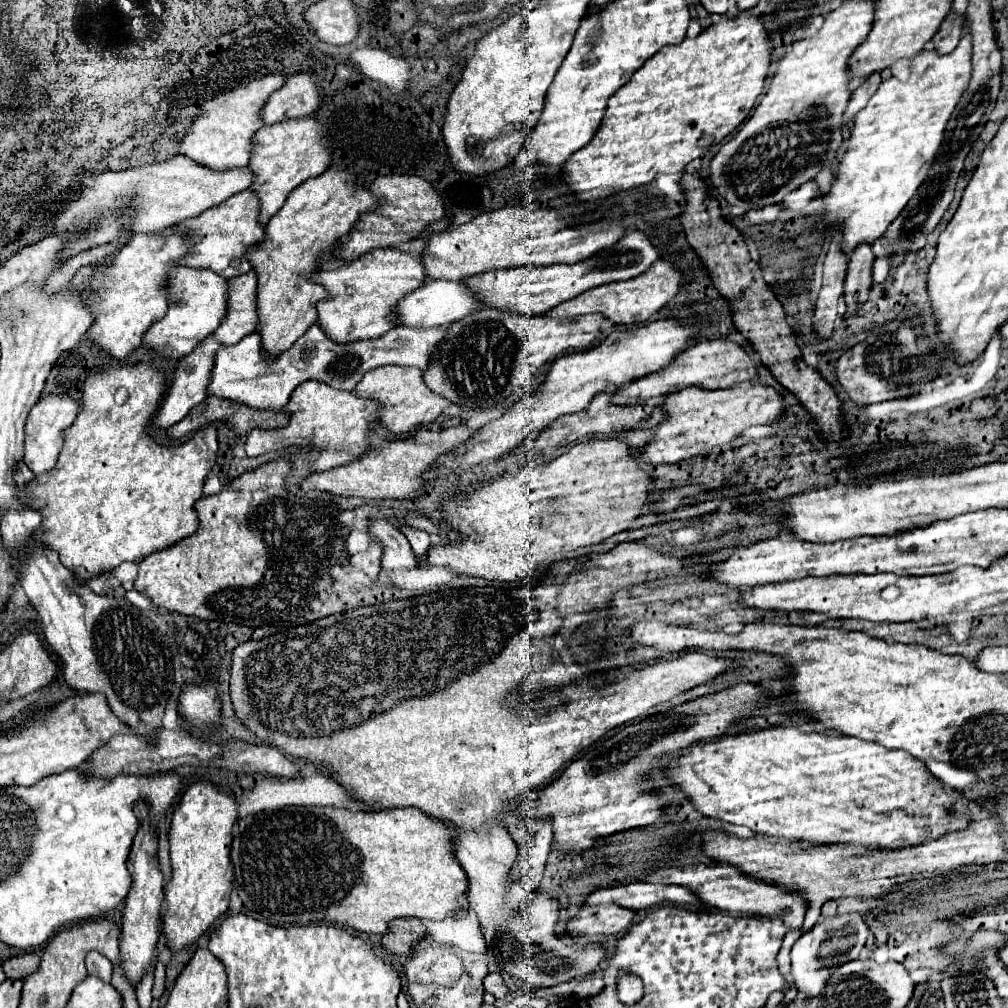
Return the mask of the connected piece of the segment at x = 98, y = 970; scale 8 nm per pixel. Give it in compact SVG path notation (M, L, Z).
M90 952L86 956L86 968L88 968L88 974L98 976L102 982L110 982L112 978L112 962L104 958L100 952Z

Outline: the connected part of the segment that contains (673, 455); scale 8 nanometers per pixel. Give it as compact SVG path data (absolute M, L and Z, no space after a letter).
M760 384L736 386L726 390L696 390L688 388L676 394L670 394L660 408L668 414L664 422L660 422L650 440L644 446L644 460L652 466L658 464L676 464L680 460L692 458L702 450L712 450L714 446L728 444L748 426L756 424L772 424L782 416L782 398L774 388L766 388Z

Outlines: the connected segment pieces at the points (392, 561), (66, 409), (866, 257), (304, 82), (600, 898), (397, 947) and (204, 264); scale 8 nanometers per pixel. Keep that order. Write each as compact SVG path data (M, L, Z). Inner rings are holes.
M374 518L368 522L368 534L372 540L382 544L382 568L398 570L398 568L414 568L418 560L406 540L406 536L394 528L388 520Z
M46 394L42 396L30 410L26 418L26 438L24 438L24 462L34 474L44 474L52 470L60 446L62 446L62 432L74 422L76 414L80 412L78 402L74 402L66 394Z
M864 244L850 254L846 284L844 284L844 300L848 316L856 314L868 300L868 292L872 288L872 264L874 256L870 244Z
M296 74L286 78L280 90L270 94L262 106L260 116L266 126L272 126L290 118L310 116L316 106L320 106L320 94L318 86L312 80L312 74Z
M632 882L626 886L614 886L614 888L600 888L586 896L586 906L598 906L598 904L618 904L620 908L628 908L634 912L654 908L654 906L666 906L666 904L678 904L678 906L702 906L702 902L688 892L684 886L666 886L666 884L646 884L646 882Z
M398 918L388 924L388 934L380 938L380 948L388 954L406 958L406 954L410 954L410 946L416 944L422 936L424 928L418 918Z
M238 192L232 198L224 200L220 206L212 206L204 210L200 216L188 218L180 224L174 224L164 230L164 236L182 234L192 240L184 258L178 260L178 266L188 268L210 268L222 278L242 276L250 270L250 262L244 258L250 246L256 246L264 238L264 226L258 224L258 198L250 192Z

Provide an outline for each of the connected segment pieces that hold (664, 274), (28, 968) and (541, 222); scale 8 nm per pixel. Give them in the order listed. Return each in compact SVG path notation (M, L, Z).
M658 260L644 274L640 274L632 280L610 282L610 284L602 284L592 290L586 290L586 292L578 294L576 298L566 300L566 302L558 304L556 308L548 310L544 316L574 318L574 316L582 316L582 314L600 312L606 320L610 320L614 324L640 324L640 322L646 322L652 314L656 314L680 290L680 284L682 284L682 272L676 270L666 260Z
M28 952L28 954L6 960L2 966L4 966L4 972L10 980L22 980L40 966L40 956L34 952Z
M507 206L494 210L494 212L484 212L476 218L472 218L466 224L450 224L444 232L432 232L428 236L426 248L422 252L422 262L426 276L432 280L464 280L474 274L482 274L488 270L500 270L500 268L516 268L516 266L548 266L548 264L576 264L578 260L586 260L592 254L596 254L602 248L612 246L618 238L624 236L624 228L616 224L606 224L604 230L596 230L596 224L586 226L580 230L579 226L562 226L562 220L558 218L556 210L536 210L528 212L524 208Z

